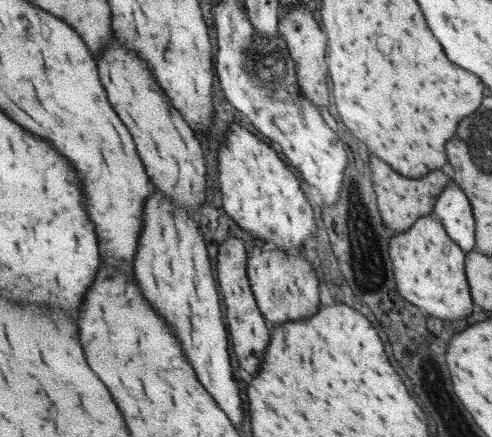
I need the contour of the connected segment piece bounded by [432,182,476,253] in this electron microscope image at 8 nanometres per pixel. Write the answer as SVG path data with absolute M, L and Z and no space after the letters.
M452 182L444 188L444 192L438 196L433 206L434 212L444 225L448 236L464 252L470 252L474 244L474 216L470 210L470 202L466 200L466 194Z

